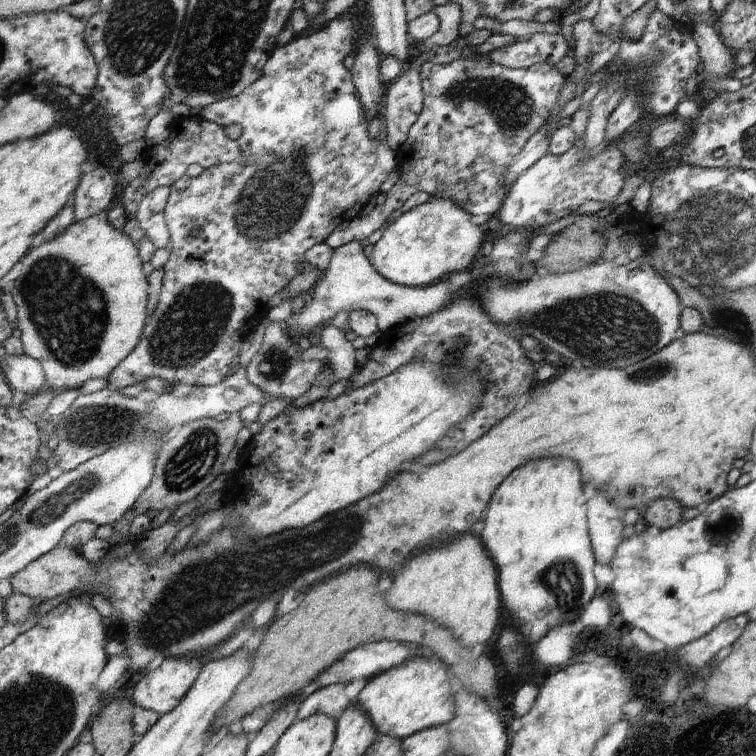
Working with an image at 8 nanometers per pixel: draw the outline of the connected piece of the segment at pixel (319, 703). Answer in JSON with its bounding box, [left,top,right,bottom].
[298,684,352,721]

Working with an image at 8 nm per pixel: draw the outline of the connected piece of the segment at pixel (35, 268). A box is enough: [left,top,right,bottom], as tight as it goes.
[12,212,150,392]

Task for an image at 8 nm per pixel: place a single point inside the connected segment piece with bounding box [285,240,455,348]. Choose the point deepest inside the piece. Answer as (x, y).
(351, 284)

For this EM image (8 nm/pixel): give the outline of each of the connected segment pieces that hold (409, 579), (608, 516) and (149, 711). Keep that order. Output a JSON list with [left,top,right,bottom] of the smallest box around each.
[[387,534,502,649],[588,492,624,564],[132,656,201,738]]

